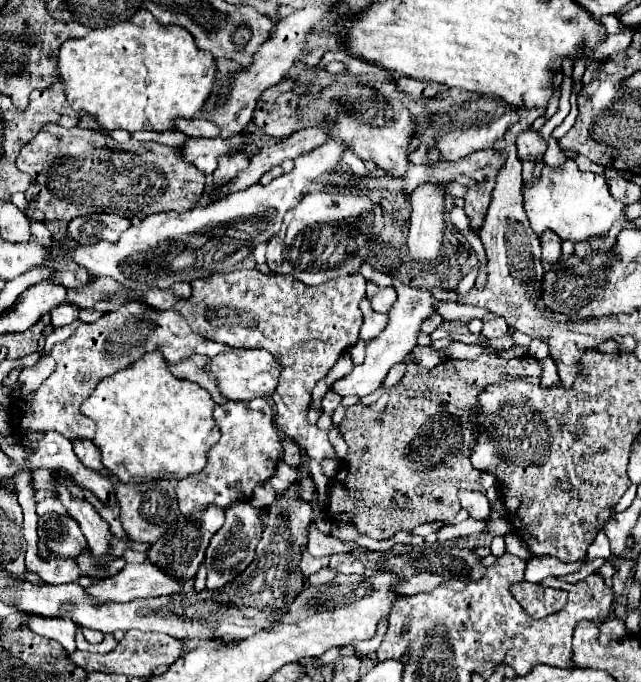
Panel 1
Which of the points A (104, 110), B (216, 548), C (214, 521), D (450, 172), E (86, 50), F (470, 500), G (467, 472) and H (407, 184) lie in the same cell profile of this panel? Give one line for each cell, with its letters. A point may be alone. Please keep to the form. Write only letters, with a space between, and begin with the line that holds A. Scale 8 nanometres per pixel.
A E
B
C
D H
F
G

